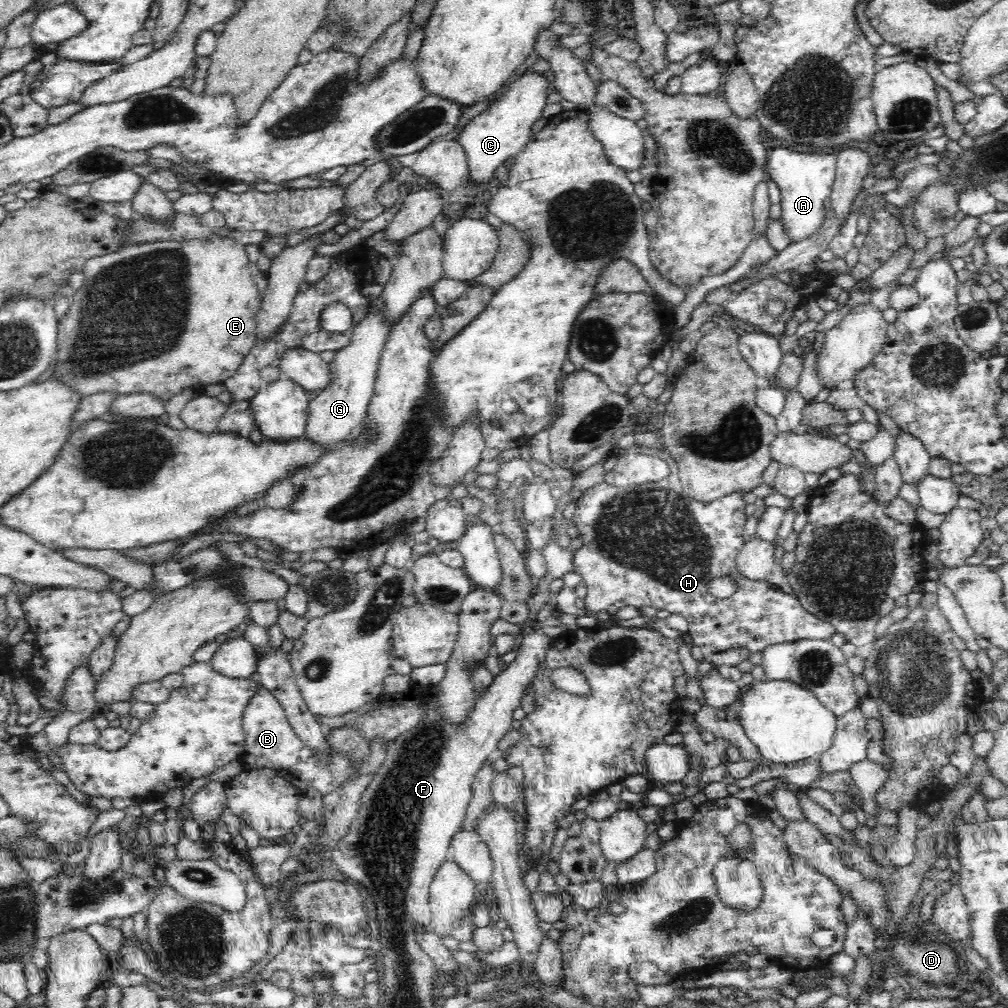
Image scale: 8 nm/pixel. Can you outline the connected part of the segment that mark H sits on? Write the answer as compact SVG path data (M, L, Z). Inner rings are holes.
M676 466L672 468L670 475L660 482L648 482L636 486L616 487L611 486L611 484L604 481L602 484L590 486L590 488L584 490L584 494L577 499L577 508L573 521L578 529L578 534L580 534L579 539L582 540L582 546L573 552L572 564L573 571L582 576L582 580L584 580L583 584L588 589L588 594L586 594L585 599L585 608L589 611L594 611L595 613L605 611L612 616L615 615L618 610L627 606L634 607L636 610L639 610L642 607L654 607L655 609L658 609L658 611L666 610L670 615L677 614L683 616L689 622L687 632L692 635L693 644L700 648L703 659L713 666L738 666L740 662L749 660L748 658L750 658L752 654L762 652L763 650L766 650L768 646L776 644L786 644L800 640L830 640L830 638L836 634L836 629L834 629L829 622L808 612L794 593L788 594L784 591L772 589L767 583L762 581L748 580L747 578L744 578L742 573L738 570L735 559L738 554L742 552L745 544L742 535L745 523L747 522L745 514L746 506L742 493L738 492L732 492L732 494L720 498L720 501L715 501L706 505L704 505L704 502L697 502L692 498L686 497L683 492L683 487L681 486L681 481L679 480L679 468L676 468ZM724 576L729 576L732 579L732 582L736 584L736 592L734 592L730 598L718 599L710 592L710 582L712 582L714 578L724 578Z

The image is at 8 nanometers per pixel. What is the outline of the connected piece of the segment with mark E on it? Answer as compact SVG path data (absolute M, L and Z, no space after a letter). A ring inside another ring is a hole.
M220 233L208 235L206 238L191 238L181 241L172 239L128 244L116 253L91 259L86 263L83 275L82 290L78 290L74 294L74 304L70 306L70 312L62 317L62 322L59 322L54 373L64 383L72 383L78 389L78 393L84 397L95 392L116 390L119 395L154 393L157 397L168 401L184 388L200 390L208 384L224 384L227 378L236 374L244 357L256 341L257 314L269 285L264 272L258 270L256 263L250 262L248 254L246 254L246 245L230 235L220 235Z

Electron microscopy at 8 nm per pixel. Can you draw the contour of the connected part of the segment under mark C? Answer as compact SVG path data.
M528 72L516 78L494 102L488 104L484 112L480 112L459 133L458 141L462 143L468 155L468 177L472 184L488 184L494 177L496 168L504 164L508 158L523 149L532 136L532 126L543 116L548 94L552 86L550 73Z

